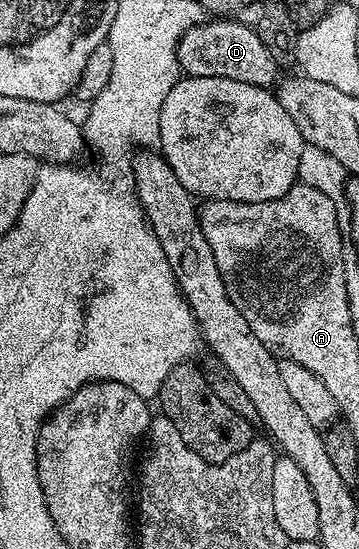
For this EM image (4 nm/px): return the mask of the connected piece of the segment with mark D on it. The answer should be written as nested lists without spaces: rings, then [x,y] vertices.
[[[210,17],[190,27],[178,42],[178,66],[183,76],[228,77],[248,85],[273,88],[279,82],[280,65],[272,59],[250,23],[237,23],[234,17]]]

